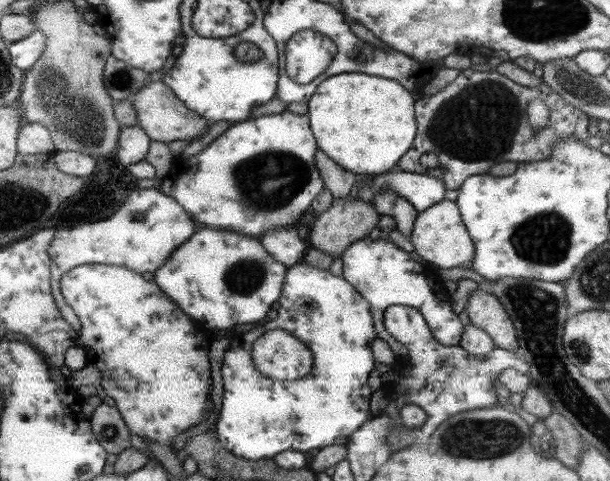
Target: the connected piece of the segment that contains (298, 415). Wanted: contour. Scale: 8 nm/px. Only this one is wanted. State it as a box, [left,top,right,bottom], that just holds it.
[215,261,378,461]

